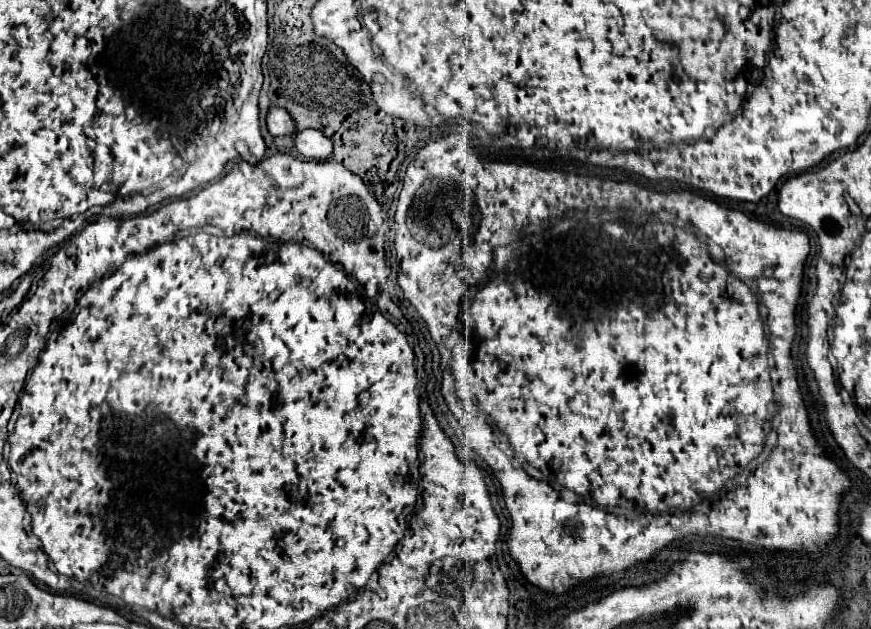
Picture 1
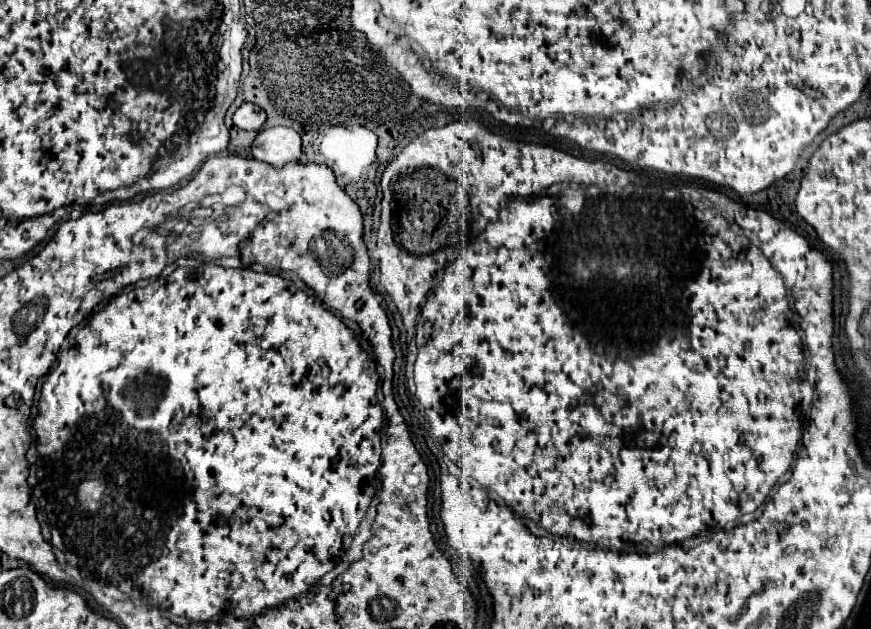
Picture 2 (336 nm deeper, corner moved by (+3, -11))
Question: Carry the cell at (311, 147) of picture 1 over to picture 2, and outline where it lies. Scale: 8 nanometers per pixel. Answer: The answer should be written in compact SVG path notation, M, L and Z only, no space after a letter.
M285 126L263 128L251 144L251 154L255 160L271 166L295 162L301 156L301 136Z

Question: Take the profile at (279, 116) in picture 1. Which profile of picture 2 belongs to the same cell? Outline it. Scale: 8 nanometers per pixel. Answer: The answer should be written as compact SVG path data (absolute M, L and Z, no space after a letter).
M243 102L233 114L233 124L241 130L255 130L257 132L263 128L265 120L267 120L265 112L257 104L249 104L249 102Z

